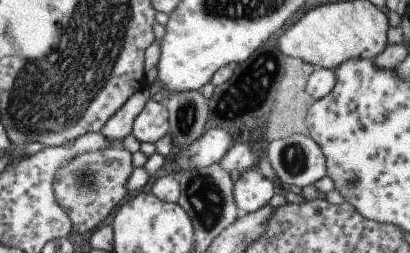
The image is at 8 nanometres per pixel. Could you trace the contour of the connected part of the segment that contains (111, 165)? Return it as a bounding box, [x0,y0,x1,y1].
[54,145,133,233]

